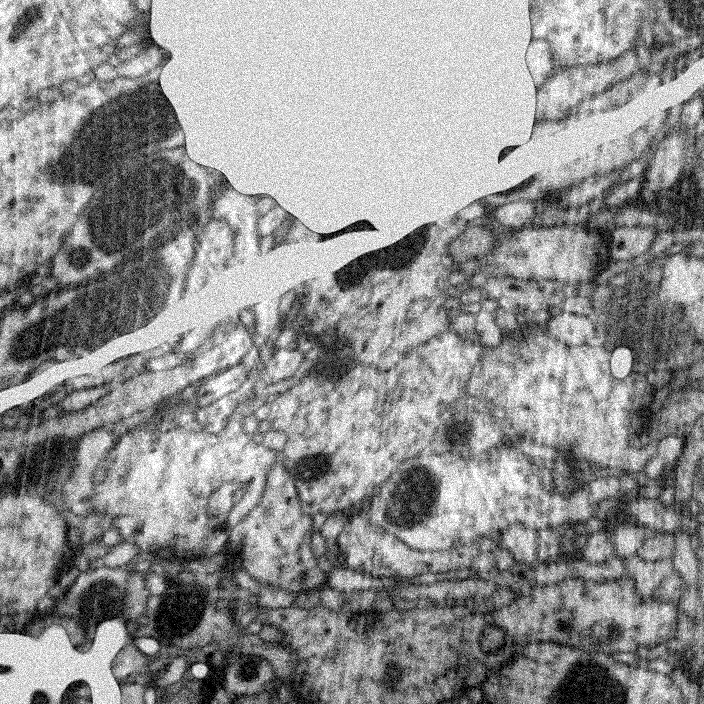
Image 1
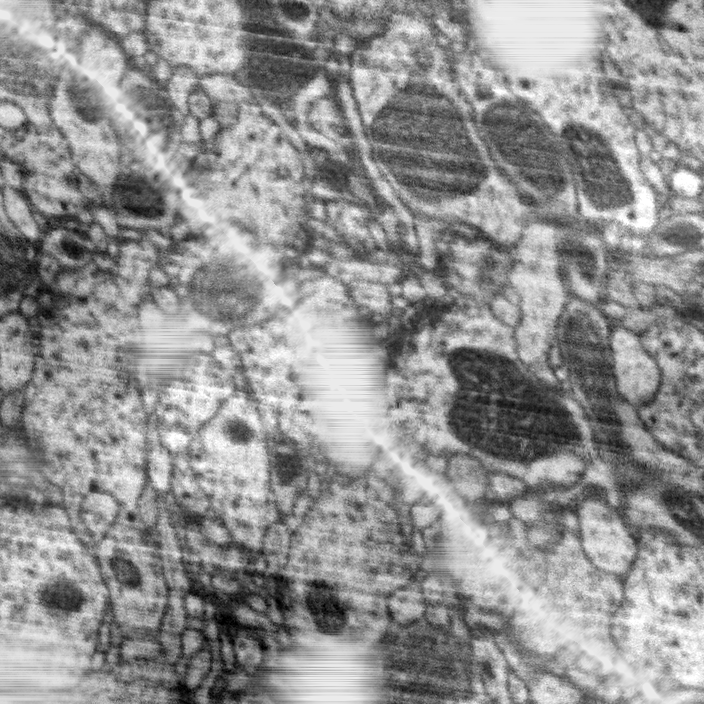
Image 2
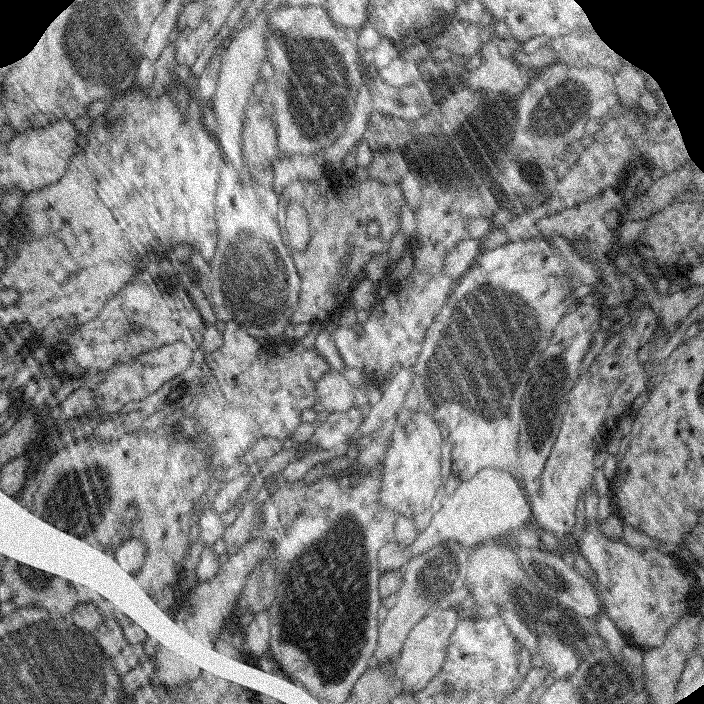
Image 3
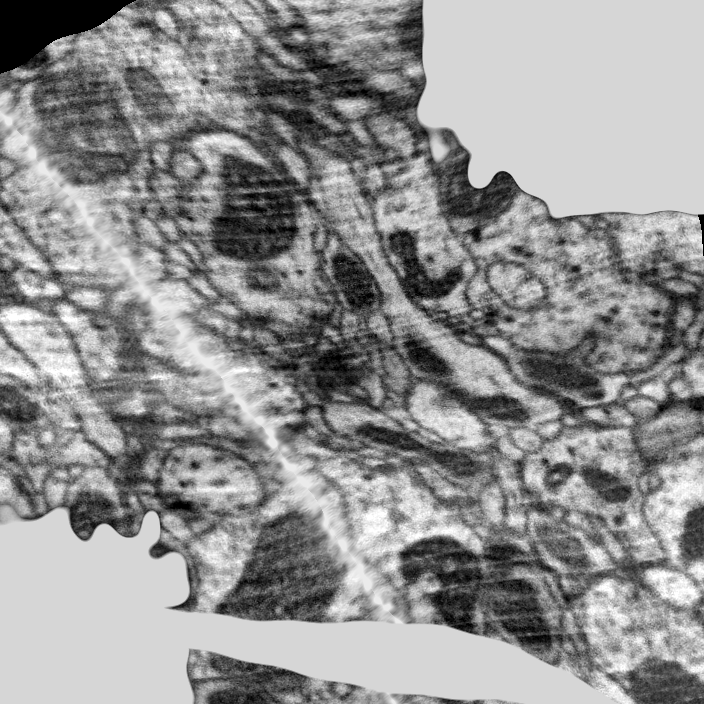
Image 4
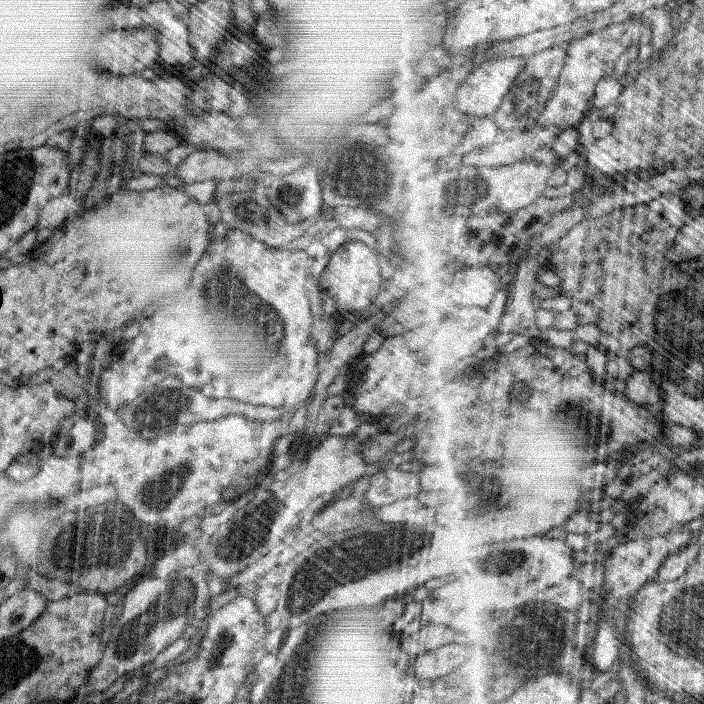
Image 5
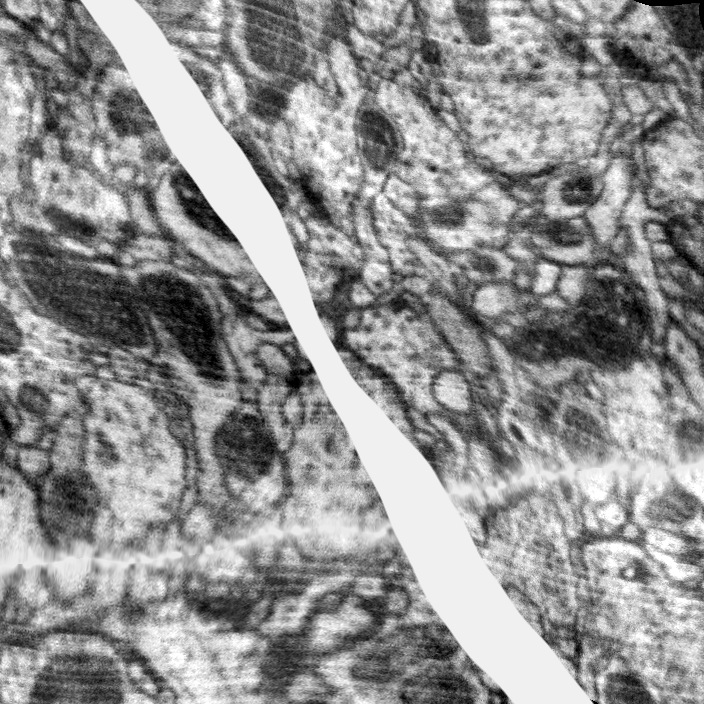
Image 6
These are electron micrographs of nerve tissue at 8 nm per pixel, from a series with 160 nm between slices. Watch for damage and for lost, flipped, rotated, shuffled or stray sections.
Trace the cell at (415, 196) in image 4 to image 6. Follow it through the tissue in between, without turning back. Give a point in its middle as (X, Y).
(143, 483)

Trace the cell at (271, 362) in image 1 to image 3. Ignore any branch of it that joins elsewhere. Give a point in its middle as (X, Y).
(335, 392)

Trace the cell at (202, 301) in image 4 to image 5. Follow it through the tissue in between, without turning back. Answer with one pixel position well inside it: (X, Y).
(518, 316)

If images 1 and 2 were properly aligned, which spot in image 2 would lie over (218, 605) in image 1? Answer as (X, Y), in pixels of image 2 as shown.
(147, 232)

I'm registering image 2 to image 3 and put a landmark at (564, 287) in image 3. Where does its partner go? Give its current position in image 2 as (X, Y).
(425, 62)

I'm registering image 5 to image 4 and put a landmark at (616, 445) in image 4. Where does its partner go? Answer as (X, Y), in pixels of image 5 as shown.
(225, 696)

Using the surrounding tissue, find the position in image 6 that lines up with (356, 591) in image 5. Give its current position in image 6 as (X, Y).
(153, 329)

